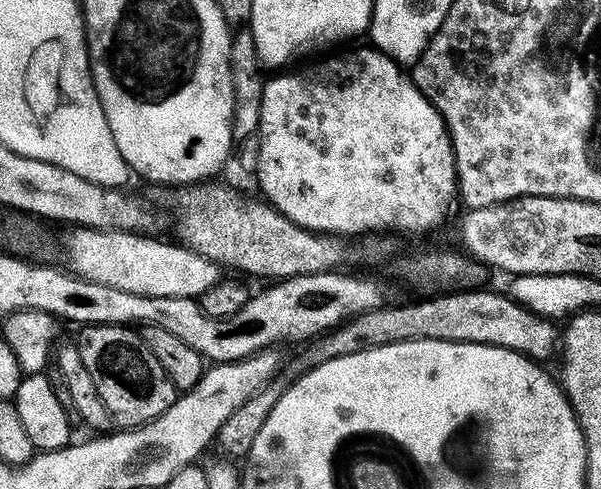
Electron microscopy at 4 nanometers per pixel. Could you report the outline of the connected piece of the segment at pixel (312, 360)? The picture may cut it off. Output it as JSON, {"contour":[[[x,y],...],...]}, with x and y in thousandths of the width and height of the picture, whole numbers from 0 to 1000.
{"contour":[[[755,589],[747,597],[724,599],[715,605],[722,609],[709,609],[704,618],[676,618],[671,626],[644,622],[626,630],[619,638],[606,638],[599,646],[582,650],[569,665],[522,691],[511,706],[516,710],[498,732],[489,732],[484,740],[481,734],[473,761],[464,763],[461,773],[454,773],[438,798],[426,800],[418,814],[406,818],[406,826],[399,826],[399,834],[393,834],[393,843],[386,843],[386,851],[379,851],[379,859],[373,859],[373,867],[363,877],[359,898],[361,910],[369,910],[369,920],[376,926],[371,930],[389,941],[408,939],[419,916],[419,900],[426,900],[426,883],[433,883],[433,875],[439,871],[439,859],[446,855],[446,843],[453,843],[459,818],[466,818],[466,810],[476,800],[476,791],[483,787],[488,775],[501,773],[509,759],[519,757],[546,736],[579,728],[592,720],[606,720],[619,708],[644,708],[646,703],[684,699],[686,695],[739,695],[740,699],[784,699],[785,703],[805,703],[807,708],[837,708],[847,716],[855,716],[860,724],[874,724],[884,736],[902,736],[895,732],[912,730],[920,716],[923,722],[932,683],[927,673],[922,677],[923,661],[917,652],[903,650],[900,642],[890,642],[889,636],[875,632],[867,618],[857,618],[854,609],[840,599],[835,599],[837,603],[820,601],[815,593],[795,591],[802,589]]]}

